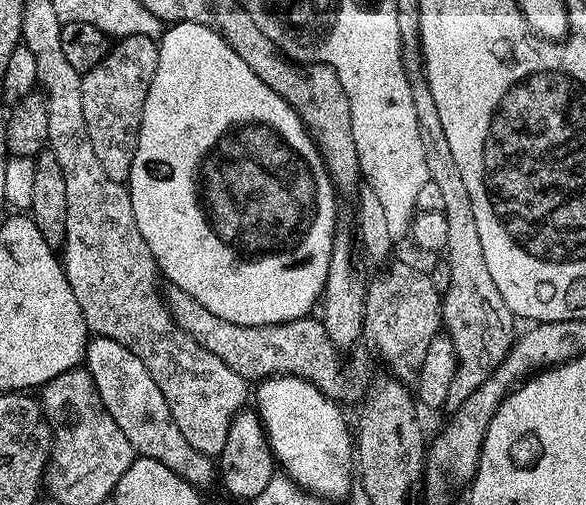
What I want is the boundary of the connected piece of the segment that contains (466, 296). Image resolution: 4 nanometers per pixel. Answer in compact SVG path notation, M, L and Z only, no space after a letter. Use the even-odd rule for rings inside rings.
M423 78L414 79L411 98L415 98L419 138L423 142L423 154L427 157L427 174L439 186L443 197L441 211L447 218L447 242L443 256L451 268L451 286L441 297L441 322L457 355L455 378L451 378L451 388L447 390L445 399L445 408L453 410L498 368L513 349L515 317L507 302L503 302L503 294L499 294L495 282L491 282L491 274L483 258L483 245L479 242L479 229L475 226L475 210L471 210L471 194L467 194L463 174L459 174L451 146L447 146L447 134L443 134L443 122L439 122L439 109L431 96L429 83Z

